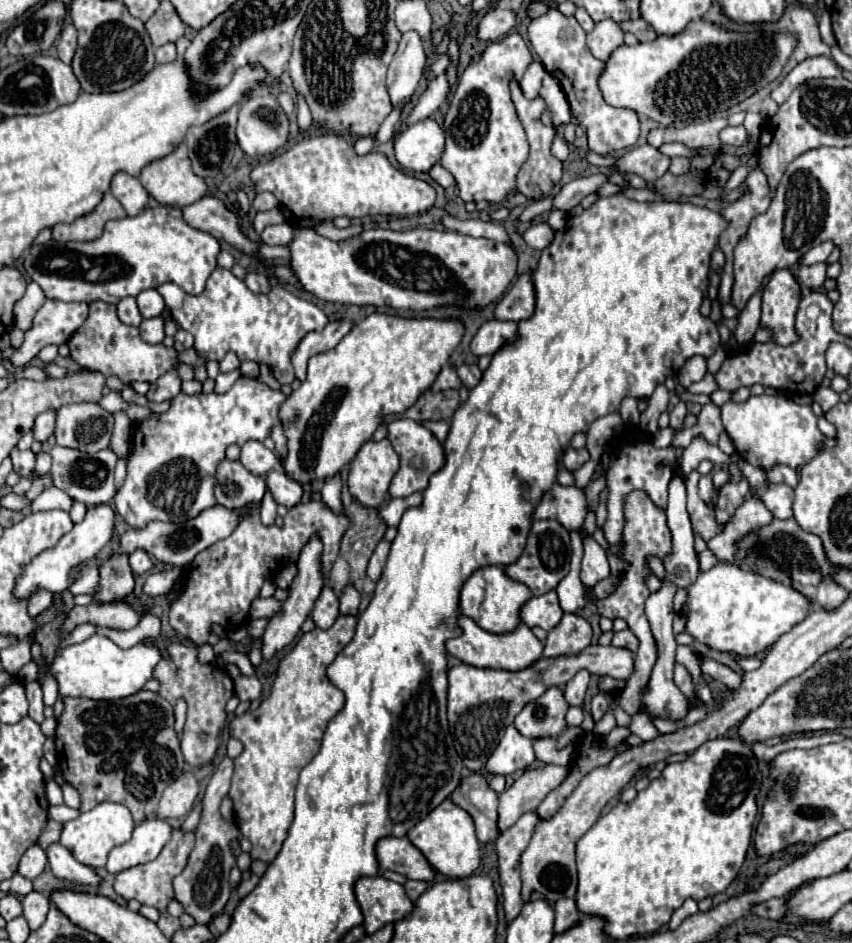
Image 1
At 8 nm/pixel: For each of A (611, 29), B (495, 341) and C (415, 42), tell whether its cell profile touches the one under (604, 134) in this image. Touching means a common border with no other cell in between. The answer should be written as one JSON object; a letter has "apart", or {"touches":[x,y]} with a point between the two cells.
{"A":{"touches":[591,51]},"B":"apart","C":"apart"}

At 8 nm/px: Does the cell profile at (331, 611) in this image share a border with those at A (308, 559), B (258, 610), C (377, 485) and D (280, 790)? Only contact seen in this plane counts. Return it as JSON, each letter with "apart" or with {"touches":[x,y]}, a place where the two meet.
{"A":{"touches":[316,598]},"B":"apart","C":"apart","D":{"touches":[330,626]}}

